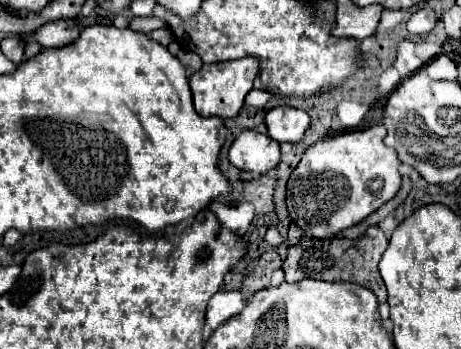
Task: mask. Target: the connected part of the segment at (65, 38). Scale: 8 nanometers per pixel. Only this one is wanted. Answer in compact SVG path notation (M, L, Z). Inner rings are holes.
M58 20L58 22L46 22L42 28L38 28L32 36L36 42L40 42L44 48L58 48L74 42L78 38L78 22L76 20Z

